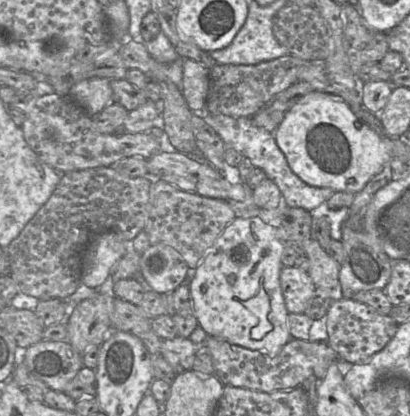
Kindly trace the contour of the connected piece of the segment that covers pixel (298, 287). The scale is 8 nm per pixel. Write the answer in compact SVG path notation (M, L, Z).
M283 266L280 272L280 285L288 312L304 313L316 290L308 272L296 266Z

